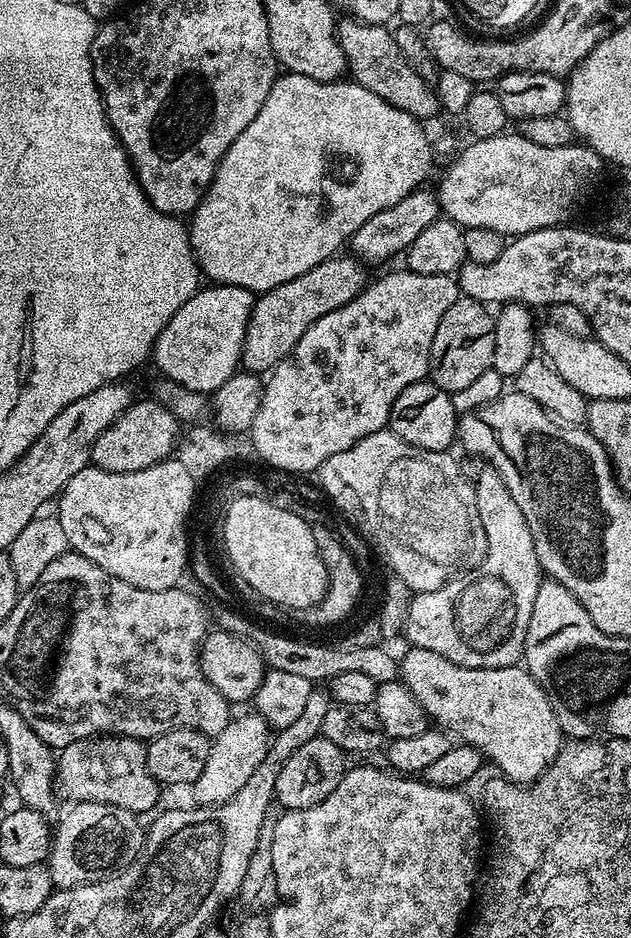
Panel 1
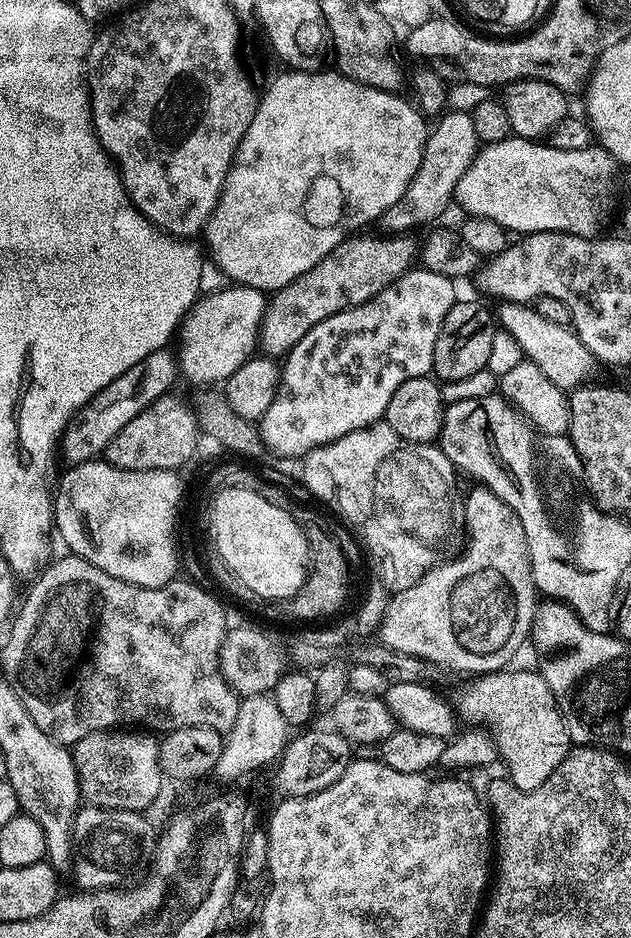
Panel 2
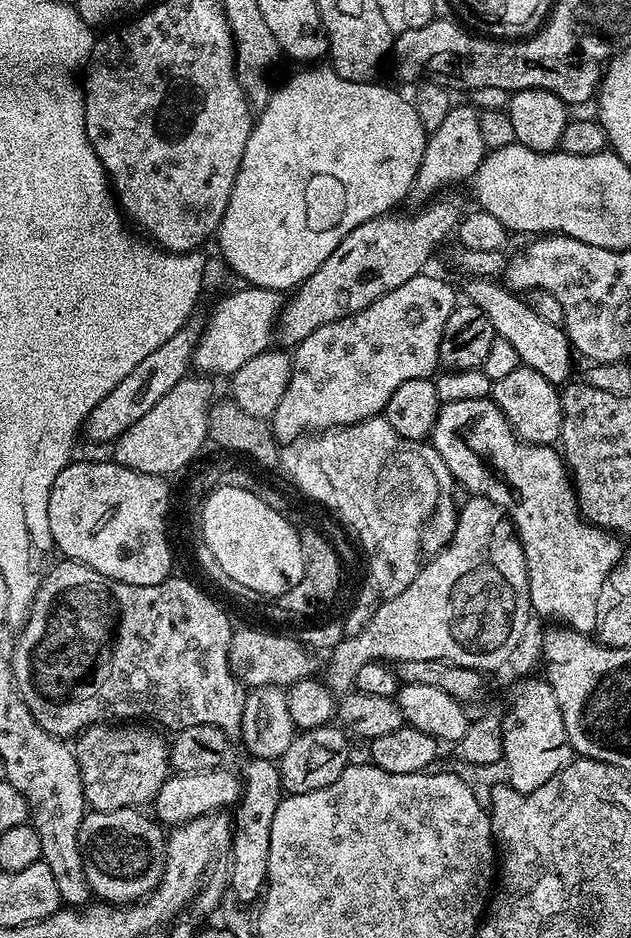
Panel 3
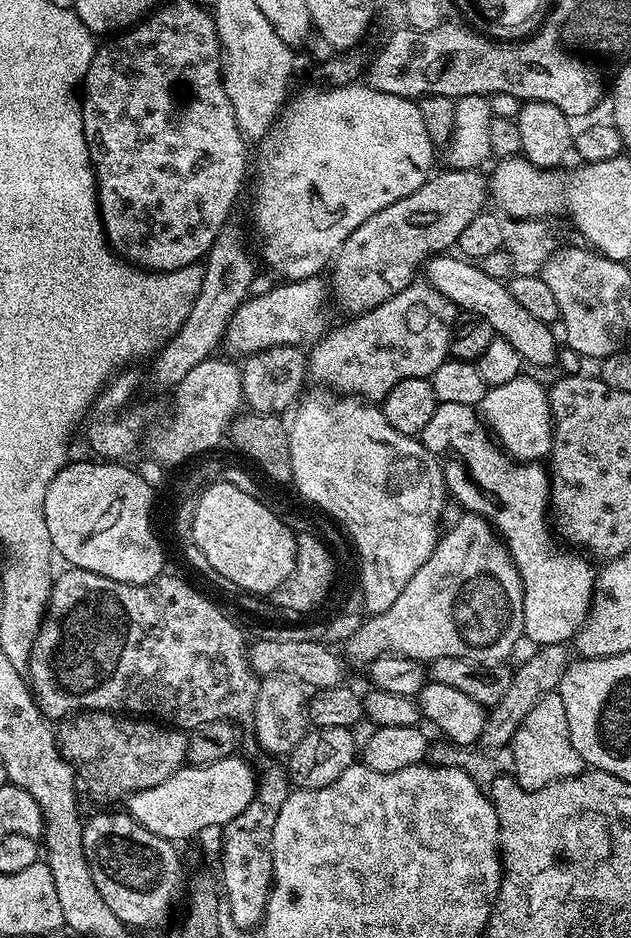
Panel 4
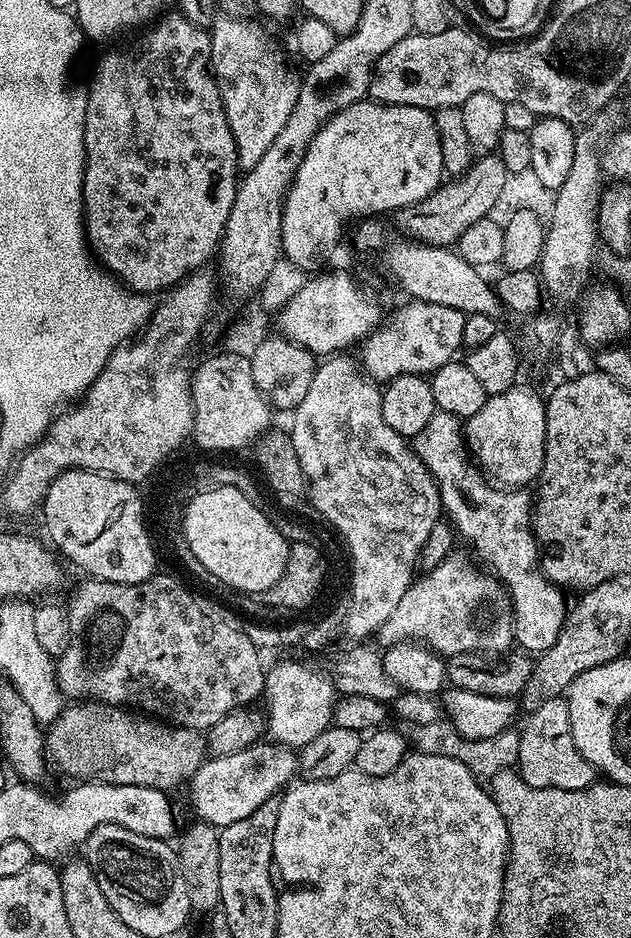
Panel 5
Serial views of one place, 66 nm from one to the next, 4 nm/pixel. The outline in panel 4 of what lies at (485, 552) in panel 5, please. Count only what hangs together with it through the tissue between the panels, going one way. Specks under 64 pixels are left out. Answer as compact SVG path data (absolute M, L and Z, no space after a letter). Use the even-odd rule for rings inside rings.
M446 402L445 404L437 403L430 422L426 422L426 426L418 437L420 443L426 446L426 450L430 450L436 455L436 459L440 462L440 469L444 471L444 485L447 486L451 499L456 499L458 503L464 507L463 511L468 514L475 514L484 517L489 521L496 533L500 537L503 545L507 548L508 553L512 555L514 566L518 570L518 574L522 580L522 590L524 597L522 598L522 614L524 615L524 636L533 640L533 645L543 646L545 644L564 644L571 641L576 633L580 631L580 627L584 624L592 606L592 594L596 587L597 569L592 568L593 561L585 558L579 551L563 552L558 545L552 541L554 537L553 529L550 527L550 476L547 471L540 469L541 465L536 462L517 462L496 443L491 431L486 427L483 419L478 415L476 408L470 406L458 406L458 402Z

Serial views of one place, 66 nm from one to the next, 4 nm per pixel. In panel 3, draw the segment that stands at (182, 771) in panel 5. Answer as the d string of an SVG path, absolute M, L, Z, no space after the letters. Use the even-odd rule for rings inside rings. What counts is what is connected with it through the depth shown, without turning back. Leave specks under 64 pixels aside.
M105 722L93 724L79 733L74 751L84 787L84 799L89 809L105 812L144 806L140 804L147 800L149 803L150 800L148 784L155 785L168 779L169 741L163 740L159 731L151 727L139 728L140 726L136 722Z

